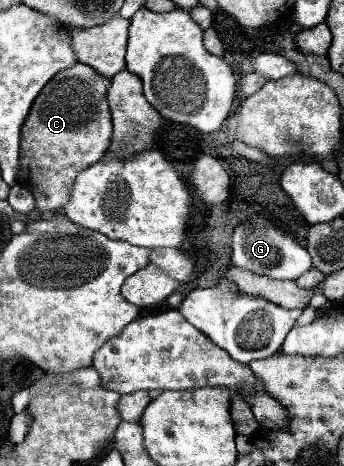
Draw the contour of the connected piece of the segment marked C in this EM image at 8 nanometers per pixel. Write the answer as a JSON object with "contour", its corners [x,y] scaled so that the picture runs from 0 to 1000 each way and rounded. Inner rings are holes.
{"contour":[[[227,133],[174,150],[93,223],[93,245],[70,262],[70,339],[58,343],[52,395],[93,408],[110,451],[174,455],[221,373],[308,330],[326,296],[326,253],[308,219],[314,185],[320,167]]]}

